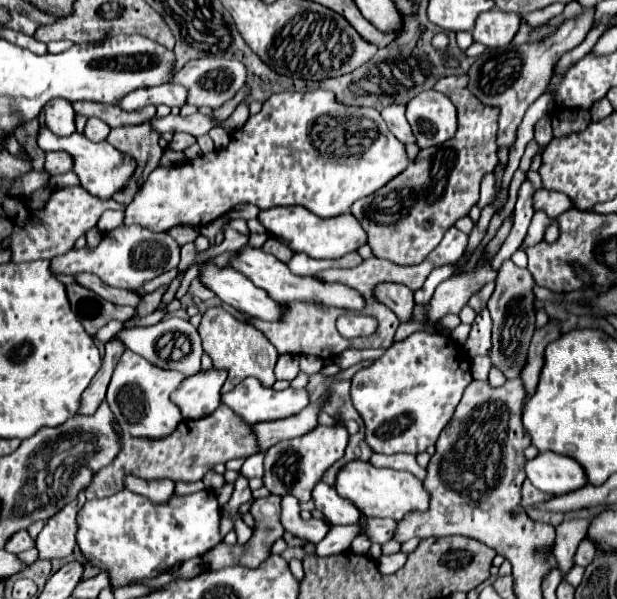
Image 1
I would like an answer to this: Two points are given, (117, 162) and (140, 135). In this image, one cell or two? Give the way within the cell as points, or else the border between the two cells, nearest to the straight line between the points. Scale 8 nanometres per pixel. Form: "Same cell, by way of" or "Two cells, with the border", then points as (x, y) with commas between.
Two cells, with the border (107, 140), (118, 151), (133, 157), (137, 163), (134, 176), (130, 179), (125, 189), (114, 195), (113, 200)

